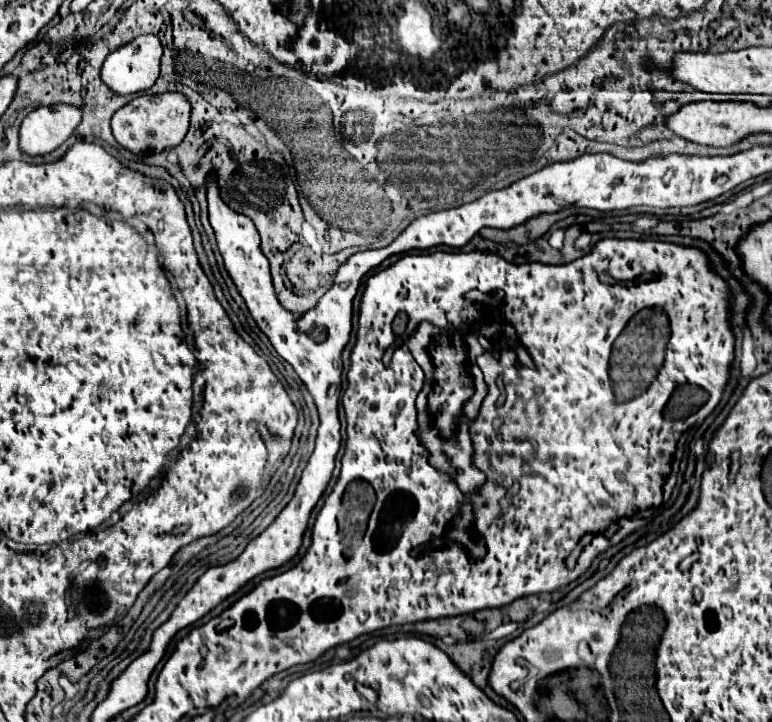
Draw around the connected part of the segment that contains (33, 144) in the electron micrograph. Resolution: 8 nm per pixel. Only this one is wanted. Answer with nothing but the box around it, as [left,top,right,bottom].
[19,104,81,156]

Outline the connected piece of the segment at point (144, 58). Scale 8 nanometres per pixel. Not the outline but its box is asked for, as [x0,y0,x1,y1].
[101,34,163,96]

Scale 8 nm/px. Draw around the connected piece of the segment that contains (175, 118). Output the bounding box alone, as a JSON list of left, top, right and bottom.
[111,92,191,154]

